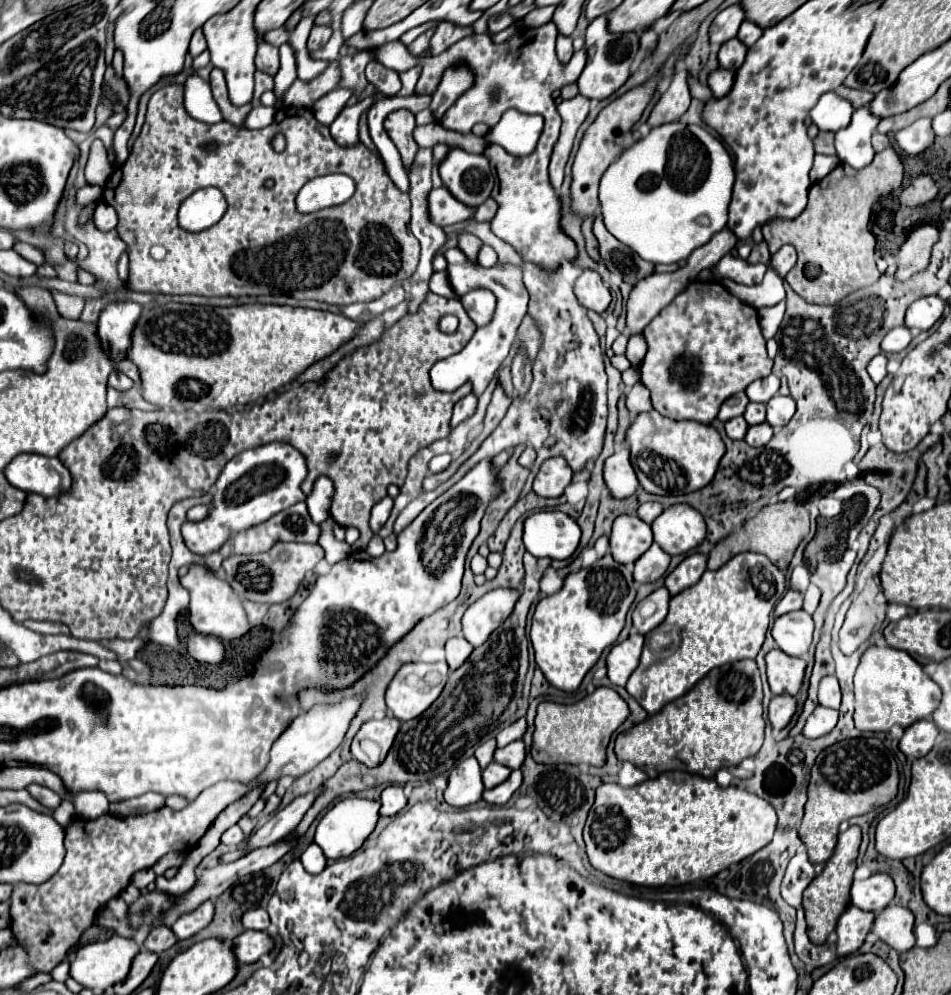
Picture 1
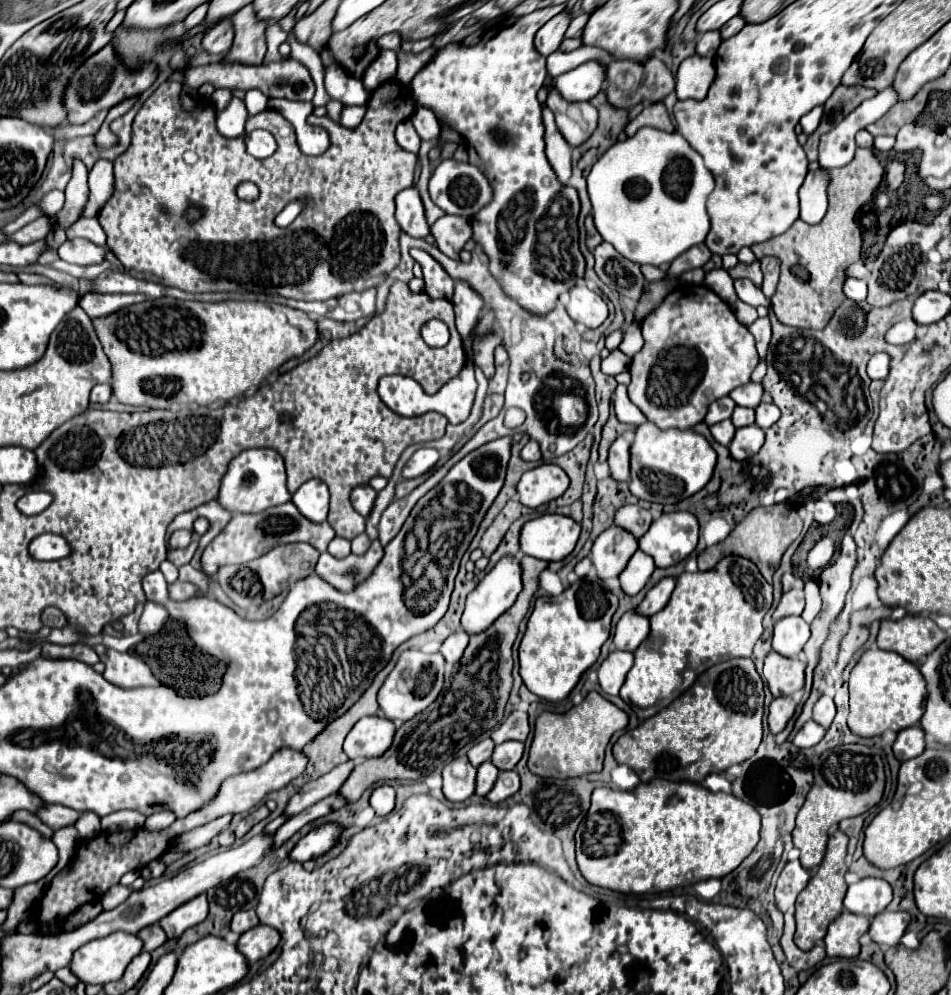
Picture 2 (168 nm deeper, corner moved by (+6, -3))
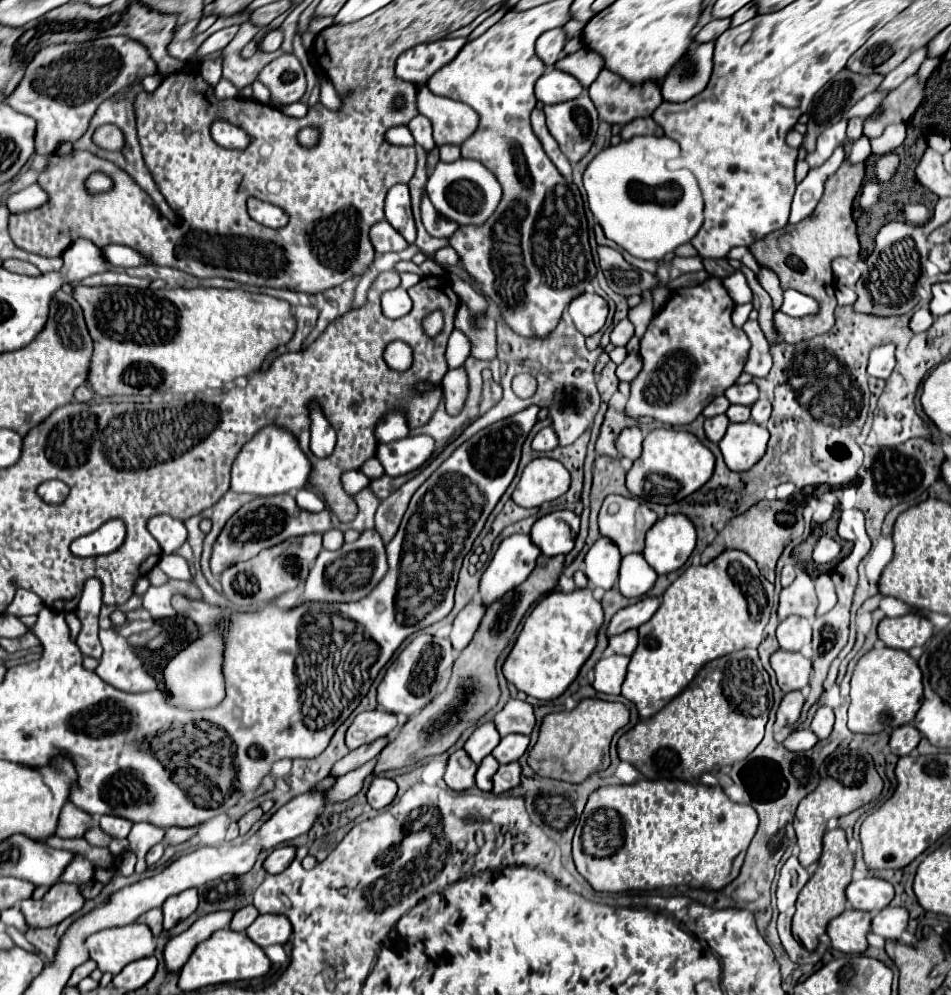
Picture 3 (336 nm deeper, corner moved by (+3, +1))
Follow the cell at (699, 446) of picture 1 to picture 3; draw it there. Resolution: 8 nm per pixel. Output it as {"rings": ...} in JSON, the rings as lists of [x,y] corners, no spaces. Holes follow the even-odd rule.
{"rings":[[[655,429],[645,437],[641,457],[627,471],[627,489],[631,495],[651,503],[677,503],[709,481],[713,475],[713,465],[713,453],[693,433]]]}

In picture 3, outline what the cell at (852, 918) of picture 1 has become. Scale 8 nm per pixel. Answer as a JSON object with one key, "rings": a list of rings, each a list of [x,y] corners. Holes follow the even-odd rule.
{"rings":[[[855,909],[843,911],[827,927],[831,947],[843,953],[865,953],[869,947],[867,943],[869,927],[871,927],[871,913]]]}

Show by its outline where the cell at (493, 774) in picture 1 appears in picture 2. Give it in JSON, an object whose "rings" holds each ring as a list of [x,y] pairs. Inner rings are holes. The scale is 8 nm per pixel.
{"rings":[[[490,761],[482,763],[482,765],[478,767],[478,777],[476,777],[476,795],[480,795],[480,797],[488,795],[490,789],[494,787],[498,775],[500,775],[500,771],[498,771]]]}

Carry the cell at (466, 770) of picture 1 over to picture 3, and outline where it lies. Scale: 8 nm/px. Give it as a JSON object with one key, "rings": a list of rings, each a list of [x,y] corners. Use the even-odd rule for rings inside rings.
{"rings":[[[459,749],[449,757],[447,771],[445,771],[445,783],[453,791],[465,791],[475,787],[475,771],[477,765],[469,759],[469,755]]]}

